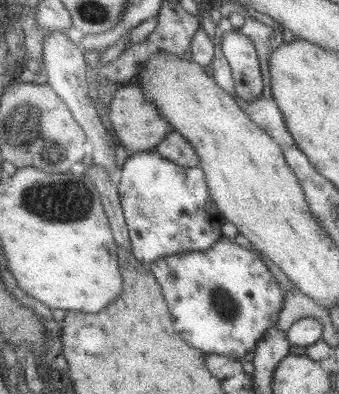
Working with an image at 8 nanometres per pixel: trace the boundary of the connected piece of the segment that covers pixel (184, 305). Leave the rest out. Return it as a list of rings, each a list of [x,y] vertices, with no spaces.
[[[221,237],[205,250],[188,250],[175,255],[152,261],[150,272],[157,278],[161,292],[169,303],[171,314],[175,316],[175,328],[187,340],[187,344],[195,344],[205,354],[216,354],[239,359],[249,350],[253,350],[269,326],[278,320],[281,310],[283,291],[273,278],[258,254],[251,252],[237,243]]]

